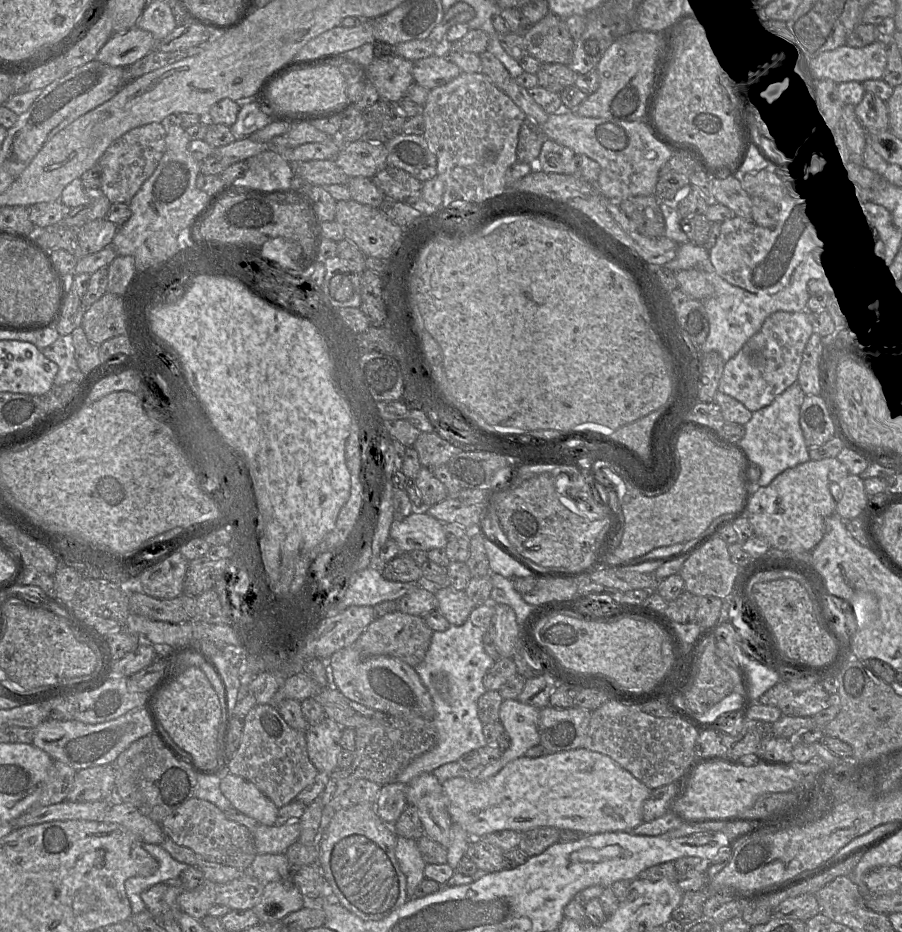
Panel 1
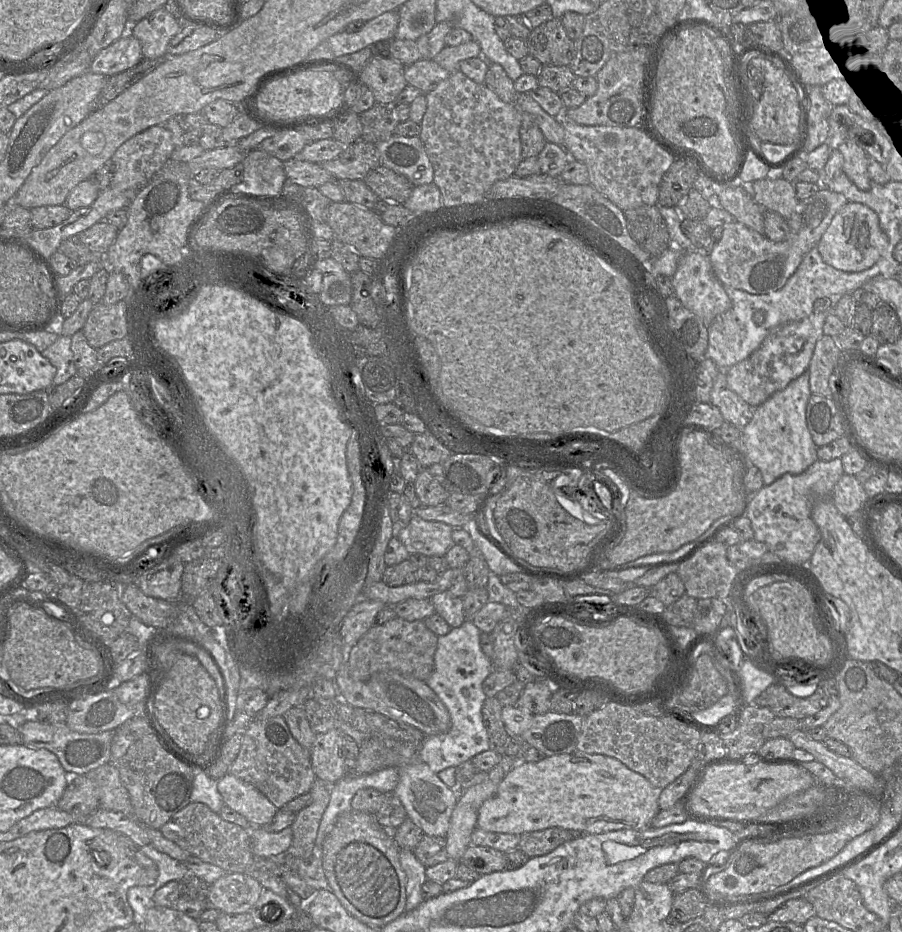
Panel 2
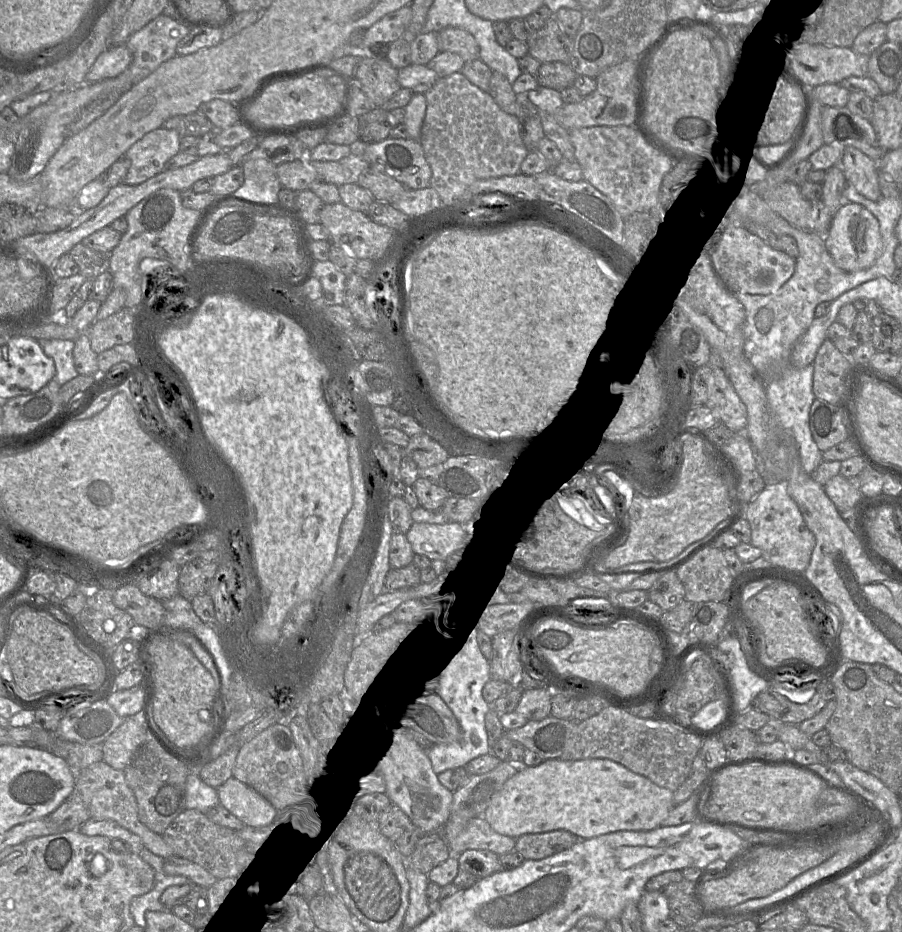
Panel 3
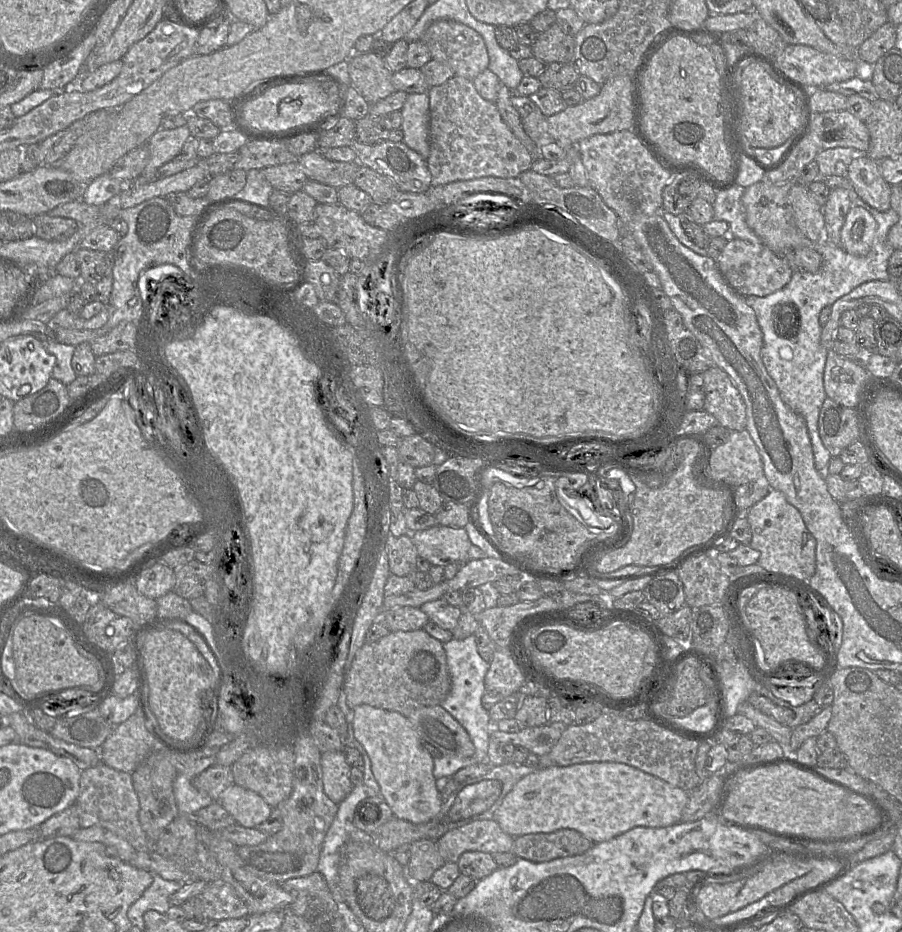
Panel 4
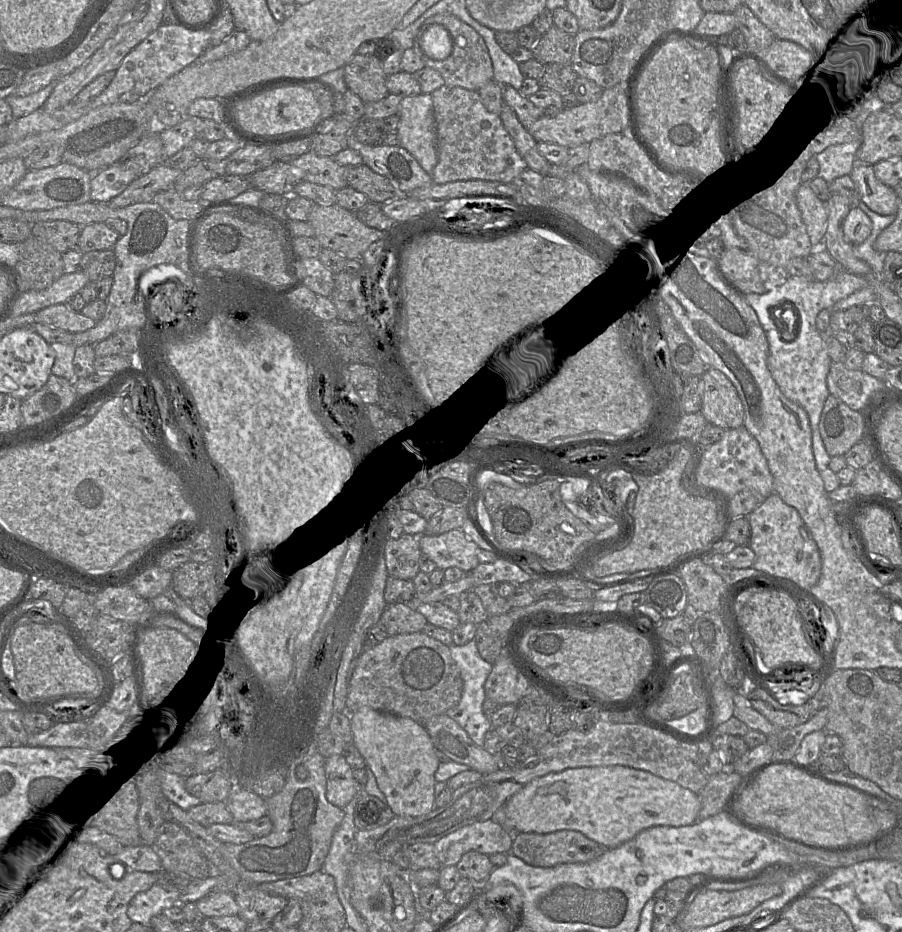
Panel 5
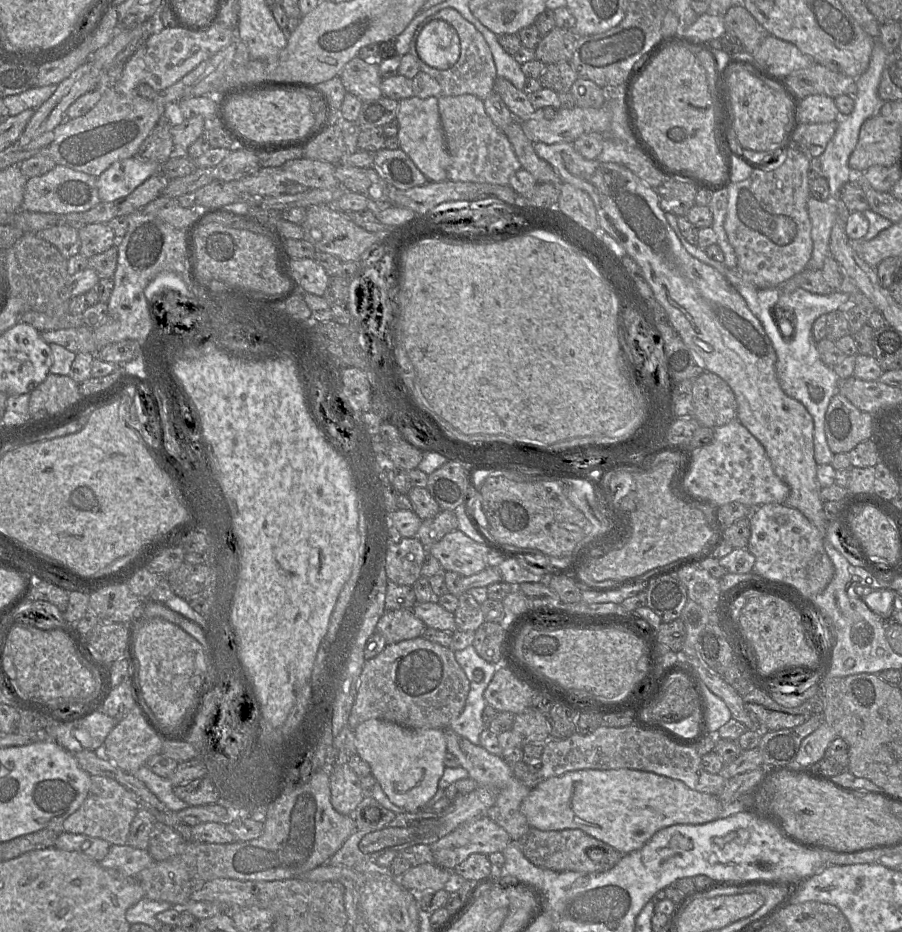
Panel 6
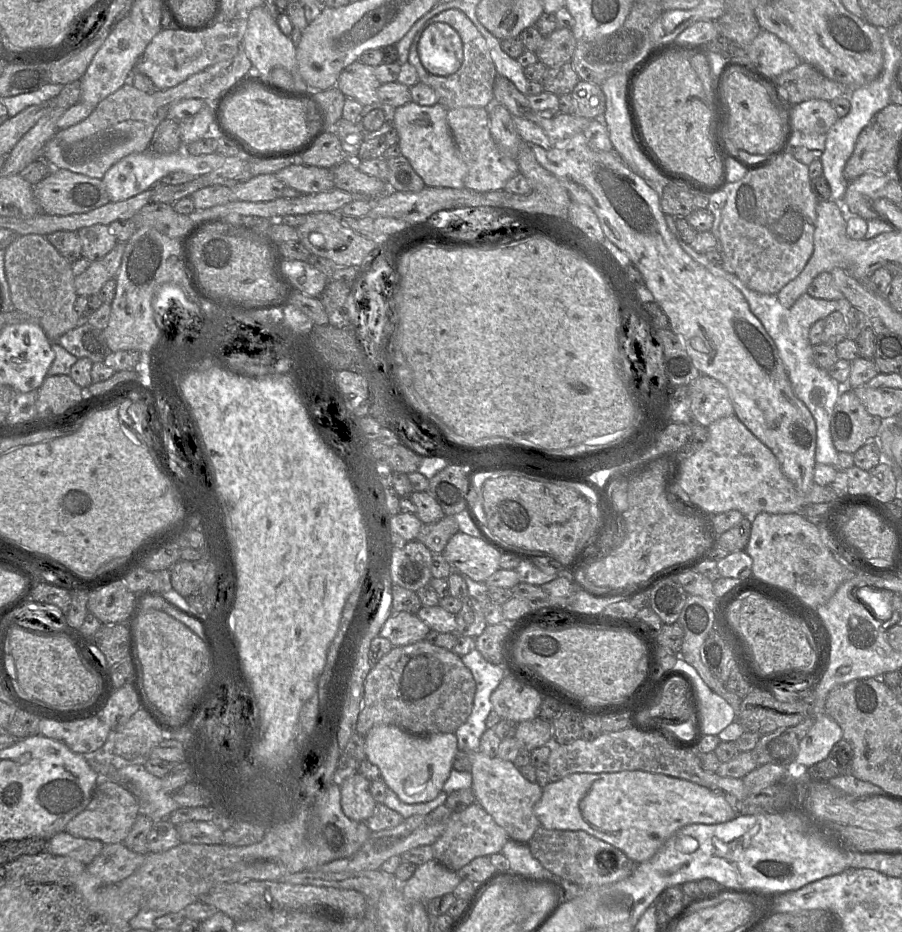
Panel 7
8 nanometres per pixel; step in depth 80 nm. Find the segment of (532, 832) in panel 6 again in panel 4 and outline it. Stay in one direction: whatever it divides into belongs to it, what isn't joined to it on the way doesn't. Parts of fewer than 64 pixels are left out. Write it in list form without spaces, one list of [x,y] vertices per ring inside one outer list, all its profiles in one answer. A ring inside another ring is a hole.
[[[574,829],[522,835],[514,839],[512,852],[534,863],[581,855],[594,843]]]

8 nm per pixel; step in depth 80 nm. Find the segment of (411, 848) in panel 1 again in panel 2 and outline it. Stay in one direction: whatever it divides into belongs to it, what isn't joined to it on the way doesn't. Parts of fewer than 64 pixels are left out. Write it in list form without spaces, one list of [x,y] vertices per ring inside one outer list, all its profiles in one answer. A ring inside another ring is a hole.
[[[400,849],[399,861],[407,877],[405,912],[416,909],[423,901],[422,885],[427,881],[426,867],[413,851]]]

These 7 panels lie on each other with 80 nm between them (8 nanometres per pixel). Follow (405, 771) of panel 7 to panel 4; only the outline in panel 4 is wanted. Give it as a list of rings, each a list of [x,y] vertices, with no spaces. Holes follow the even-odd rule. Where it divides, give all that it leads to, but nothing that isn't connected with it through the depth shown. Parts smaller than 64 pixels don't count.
[[[367,704],[353,710],[354,736],[370,759],[372,773],[393,815],[413,824],[430,821],[440,812],[443,800],[433,775],[434,759],[423,746],[418,732],[407,717],[398,712]]]

